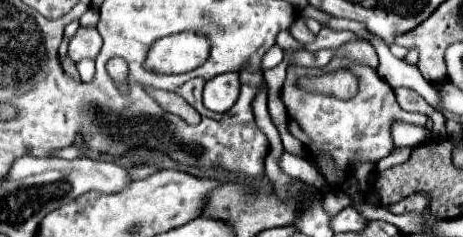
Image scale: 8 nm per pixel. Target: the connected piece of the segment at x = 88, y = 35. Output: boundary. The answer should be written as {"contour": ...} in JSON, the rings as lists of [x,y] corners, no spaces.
{"contour":[[[79,28],[69,42],[69,56],[79,62],[81,58],[95,58],[101,50],[101,36],[97,28]]]}

